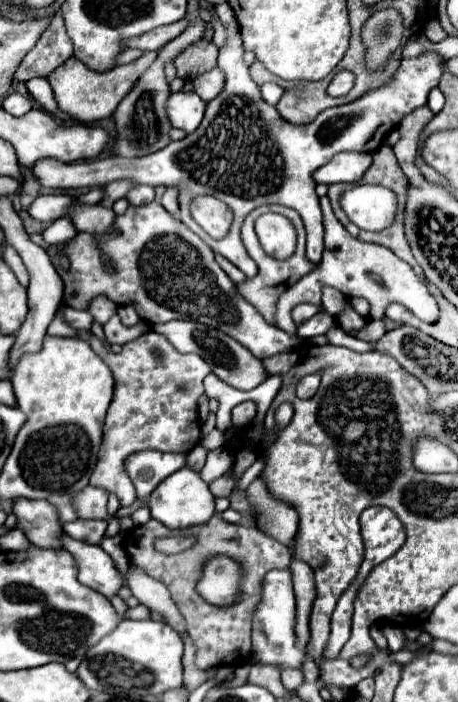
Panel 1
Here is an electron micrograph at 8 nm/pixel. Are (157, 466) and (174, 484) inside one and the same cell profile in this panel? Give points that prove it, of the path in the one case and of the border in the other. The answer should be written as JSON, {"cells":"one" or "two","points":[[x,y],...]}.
{"cells":"two","points":[[146,500],[163,479],[186,466]]}

